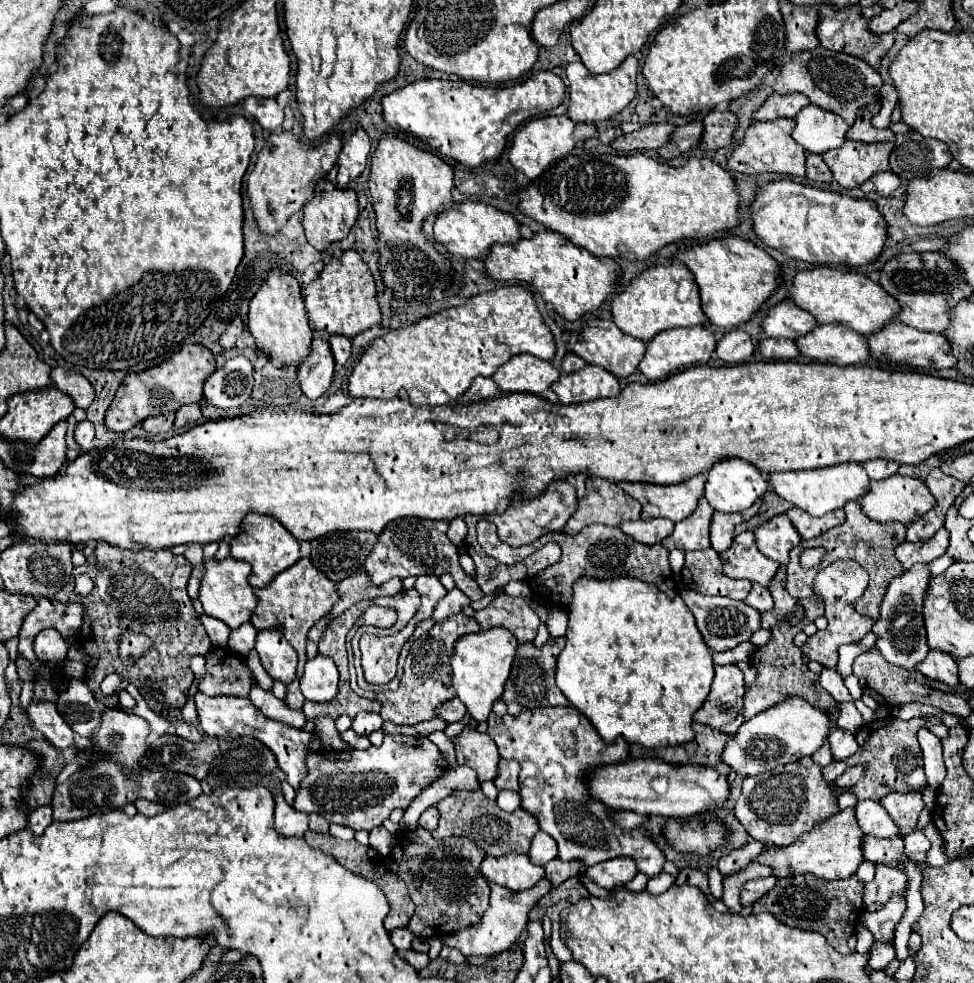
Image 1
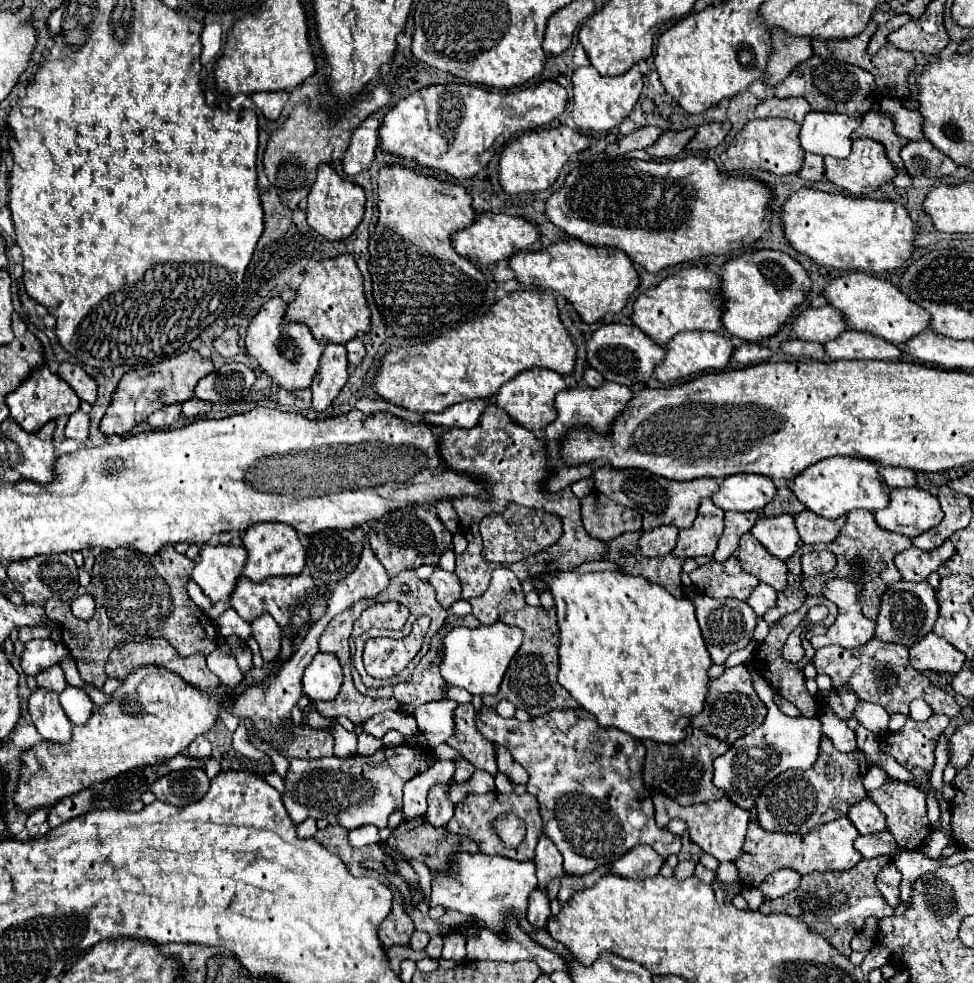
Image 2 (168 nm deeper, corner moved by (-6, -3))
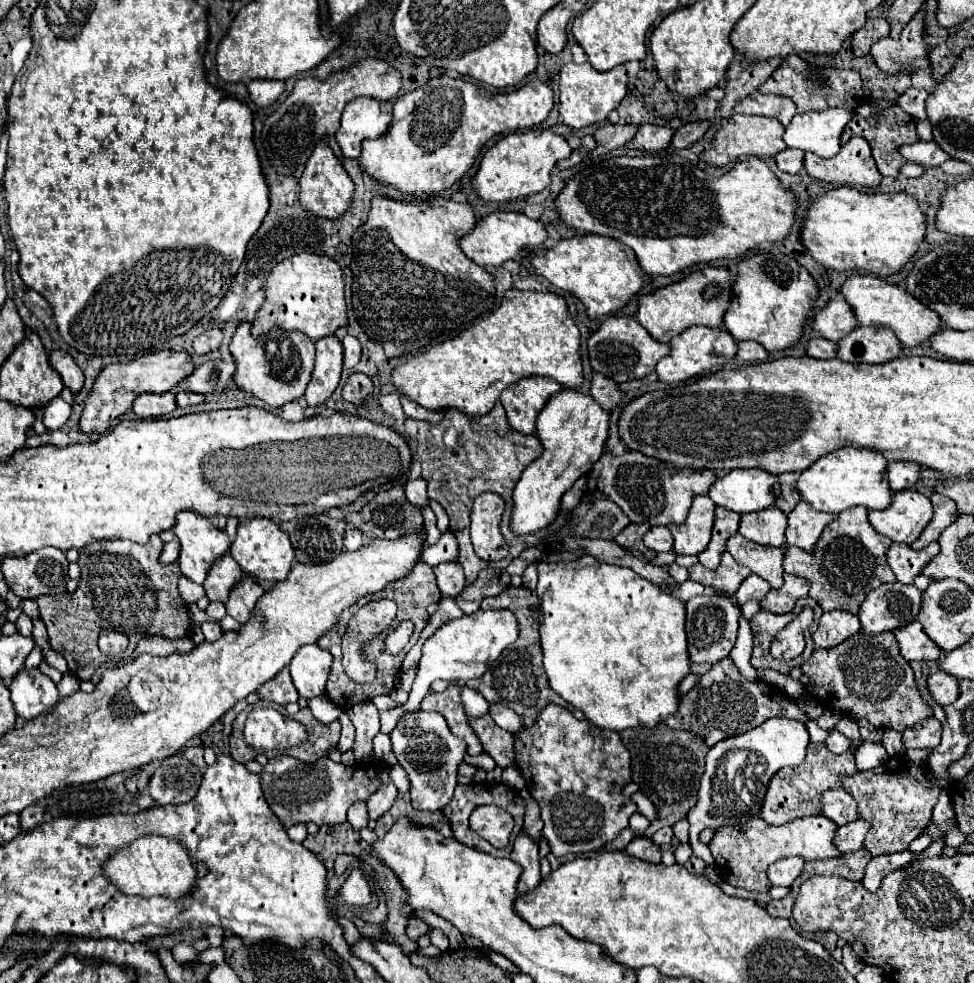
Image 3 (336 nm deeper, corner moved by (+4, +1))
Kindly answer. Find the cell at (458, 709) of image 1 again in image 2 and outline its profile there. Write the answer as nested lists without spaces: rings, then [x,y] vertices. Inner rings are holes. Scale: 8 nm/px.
[[[443,699],[443,701],[433,701],[427,703],[423,707],[419,707],[419,711],[415,711],[415,719],[423,733],[423,741],[437,747],[441,743],[445,743],[455,729],[455,709],[459,707],[457,701],[453,699]]]

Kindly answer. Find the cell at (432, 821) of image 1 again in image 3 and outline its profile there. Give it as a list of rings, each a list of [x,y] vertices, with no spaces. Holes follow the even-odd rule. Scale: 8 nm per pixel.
[[[415,711],[399,719],[397,727],[391,731],[393,753],[399,765],[407,771],[411,805],[419,811],[439,811],[443,809],[457,785],[457,767],[463,763],[467,745],[463,739],[451,735],[447,721],[437,711]]]

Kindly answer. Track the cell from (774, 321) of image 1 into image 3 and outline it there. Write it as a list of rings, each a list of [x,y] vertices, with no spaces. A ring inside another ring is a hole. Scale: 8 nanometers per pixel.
[[[843,297],[829,301],[829,305],[821,313],[817,313],[817,317],[811,323],[811,327],[815,331],[819,331],[821,337],[835,341],[835,343],[839,339],[843,339],[845,335],[849,335],[853,331],[853,327],[857,327],[857,325],[859,325],[857,317],[855,317],[851,305]]]

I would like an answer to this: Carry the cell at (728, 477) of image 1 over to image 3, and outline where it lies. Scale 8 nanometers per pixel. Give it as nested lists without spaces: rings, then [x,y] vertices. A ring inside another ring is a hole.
[[[733,469],[725,477],[719,477],[709,489],[709,497],[715,505],[735,513],[755,513],[767,509],[779,495],[779,477],[767,473],[765,469]]]

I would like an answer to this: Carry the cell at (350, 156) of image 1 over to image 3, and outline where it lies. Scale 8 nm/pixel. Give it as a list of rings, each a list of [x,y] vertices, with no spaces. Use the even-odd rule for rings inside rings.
[[[357,97],[345,105],[335,139],[347,159],[357,159],[363,139],[377,139],[391,125],[391,105],[371,97]]]

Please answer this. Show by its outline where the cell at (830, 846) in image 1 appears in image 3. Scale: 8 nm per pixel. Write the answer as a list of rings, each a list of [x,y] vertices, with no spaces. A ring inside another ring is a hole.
[[[823,815],[789,821],[779,827],[765,823],[761,817],[753,817],[747,823],[741,823],[737,827],[717,829],[709,847],[715,857],[715,869],[723,877],[723,881],[753,893],[767,893],[771,887],[767,879],[767,867],[771,863],[793,855],[803,857],[807,861],[831,859],[833,855],[839,855],[837,847],[833,847],[835,831],[837,831],[837,825],[829,823],[829,819],[825,819]]]

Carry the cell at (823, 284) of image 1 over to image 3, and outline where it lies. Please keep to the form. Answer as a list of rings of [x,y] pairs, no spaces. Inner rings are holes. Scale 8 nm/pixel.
[[[853,275],[853,277],[849,277],[843,283],[841,293],[845,295],[849,305],[853,307],[859,325],[889,327],[889,329],[893,329],[893,333],[897,335],[897,339],[905,347],[919,347],[919,345],[927,343],[935,333],[945,329],[941,317],[935,311],[931,311],[927,305],[919,303],[903,287],[891,285],[891,283],[887,283],[887,281],[879,279],[879,277],[873,277],[873,275]]]

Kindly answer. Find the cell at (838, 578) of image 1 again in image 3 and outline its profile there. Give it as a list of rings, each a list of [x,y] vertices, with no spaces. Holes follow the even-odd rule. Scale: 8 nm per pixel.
[[[829,611],[821,615],[819,629],[813,635],[815,647],[835,647],[849,639],[851,635],[859,633],[861,625],[857,615],[845,611]]]

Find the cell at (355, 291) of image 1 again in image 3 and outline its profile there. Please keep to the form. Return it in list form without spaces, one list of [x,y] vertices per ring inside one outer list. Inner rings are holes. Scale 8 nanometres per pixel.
[[[315,253],[293,255],[273,267],[265,285],[265,303],[257,311],[251,327],[251,335],[259,337],[275,327],[285,331],[301,331],[309,339],[333,335],[339,327],[347,325],[347,307],[343,297],[343,273],[341,267]]]

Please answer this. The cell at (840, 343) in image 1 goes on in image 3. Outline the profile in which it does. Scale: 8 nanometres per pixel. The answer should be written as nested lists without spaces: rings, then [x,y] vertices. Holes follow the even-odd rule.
[[[857,327],[839,341],[837,357],[841,361],[859,363],[887,363],[903,355],[903,345],[887,327]]]

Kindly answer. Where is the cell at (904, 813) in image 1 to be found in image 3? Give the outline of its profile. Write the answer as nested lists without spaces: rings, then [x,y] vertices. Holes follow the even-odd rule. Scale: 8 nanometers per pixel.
[[[891,757],[875,769],[843,777],[843,789],[857,801],[859,817],[871,823],[863,847],[873,857],[907,849],[909,843],[931,823],[931,813],[941,793],[941,789],[927,777],[927,765],[915,763],[907,757]]]

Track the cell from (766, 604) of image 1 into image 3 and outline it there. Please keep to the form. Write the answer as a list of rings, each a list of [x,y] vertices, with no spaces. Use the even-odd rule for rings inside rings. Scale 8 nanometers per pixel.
[[[749,575],[741,585],[739,585],[739,589],[737,589],[737,593],[735,593],[735,599],[737,599],[737,603],[739,605],[743,605],[743,603],[747,603],[747,601],[761,601],[765,595],[767,595],[767,591],[771,589],[771,585],[763,579],[763,577],[757,577],[757,575]]]

